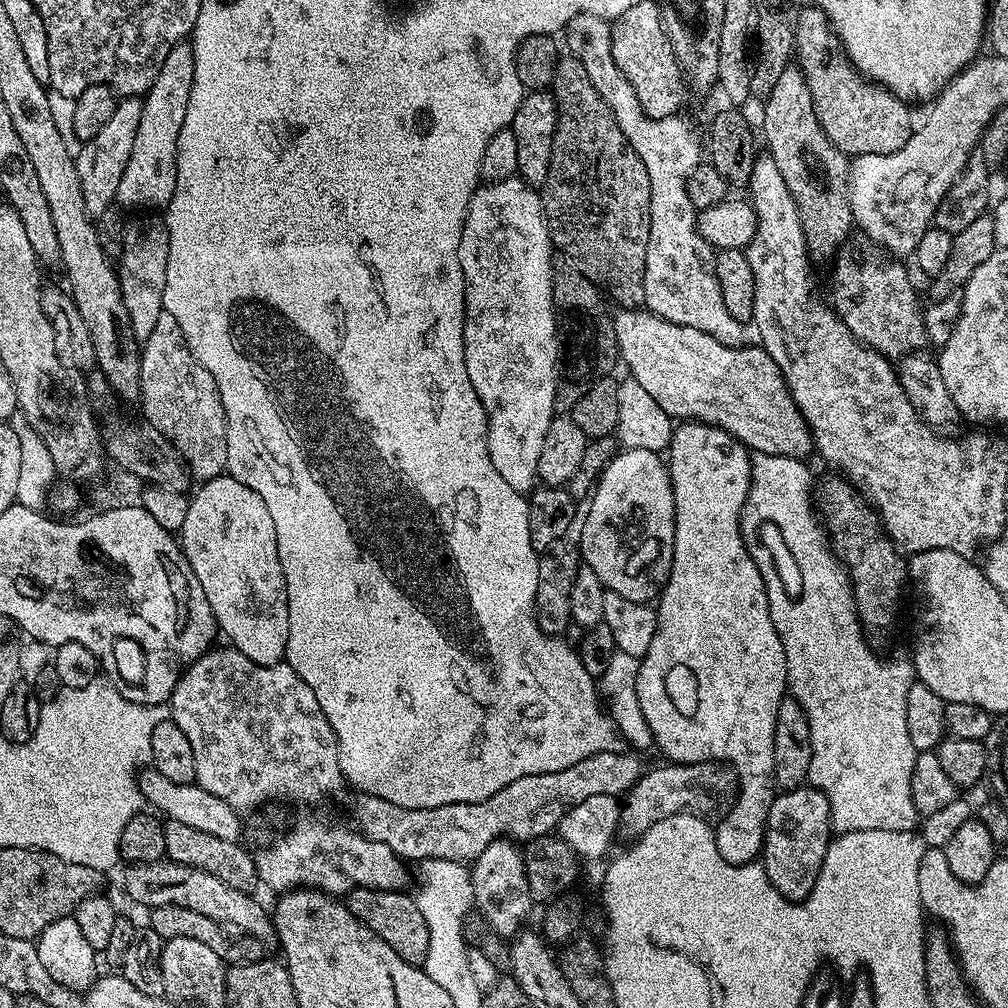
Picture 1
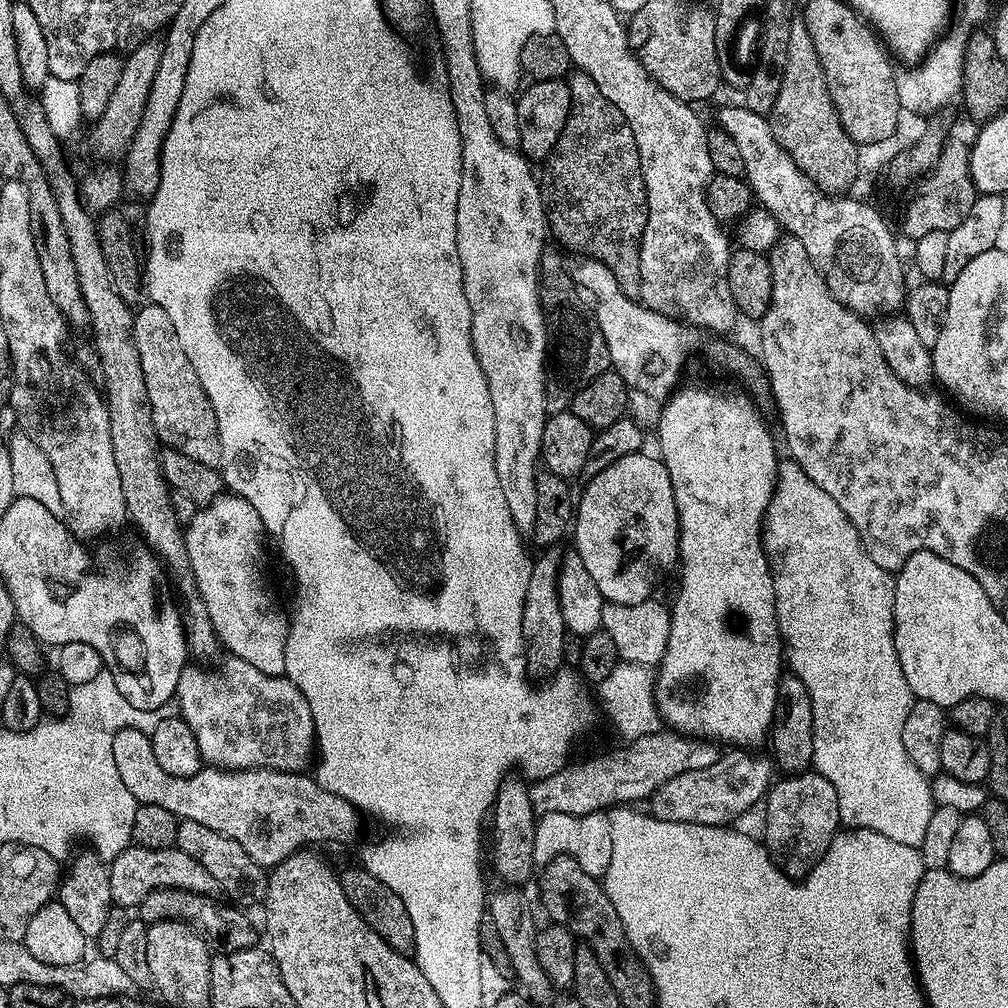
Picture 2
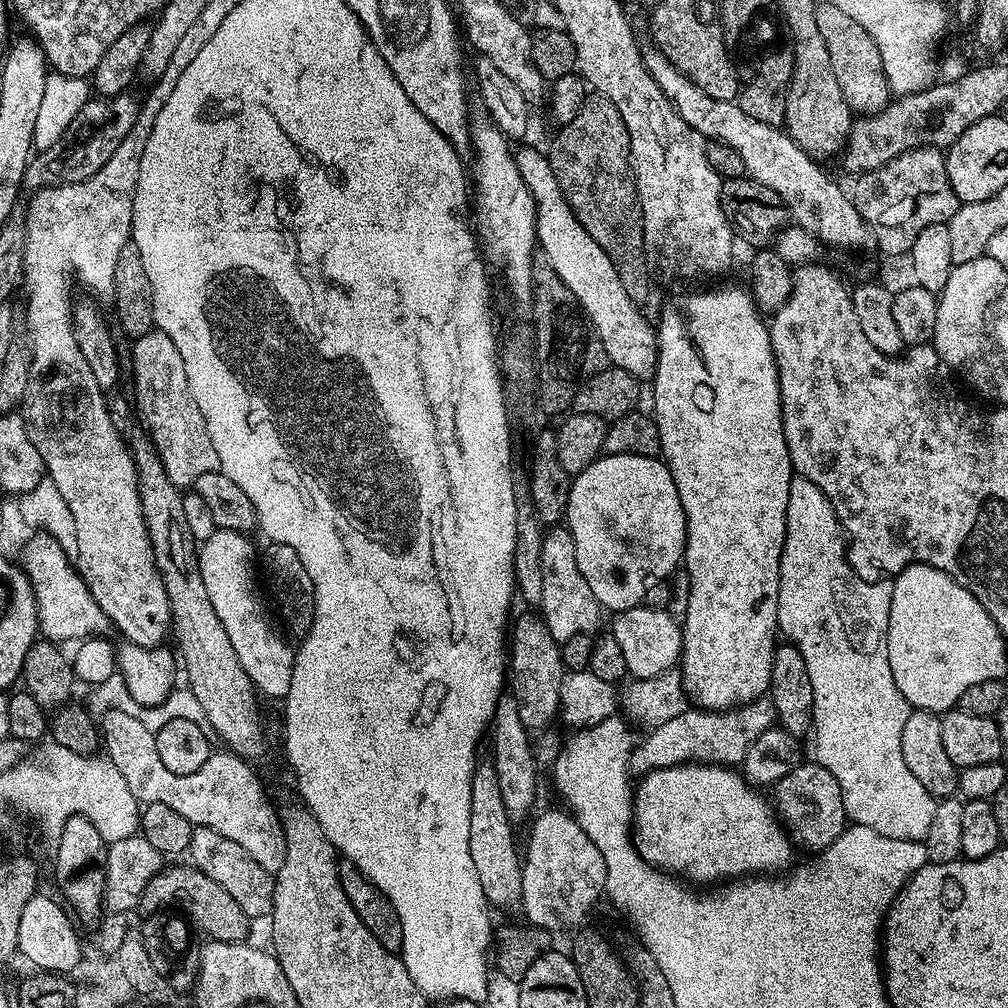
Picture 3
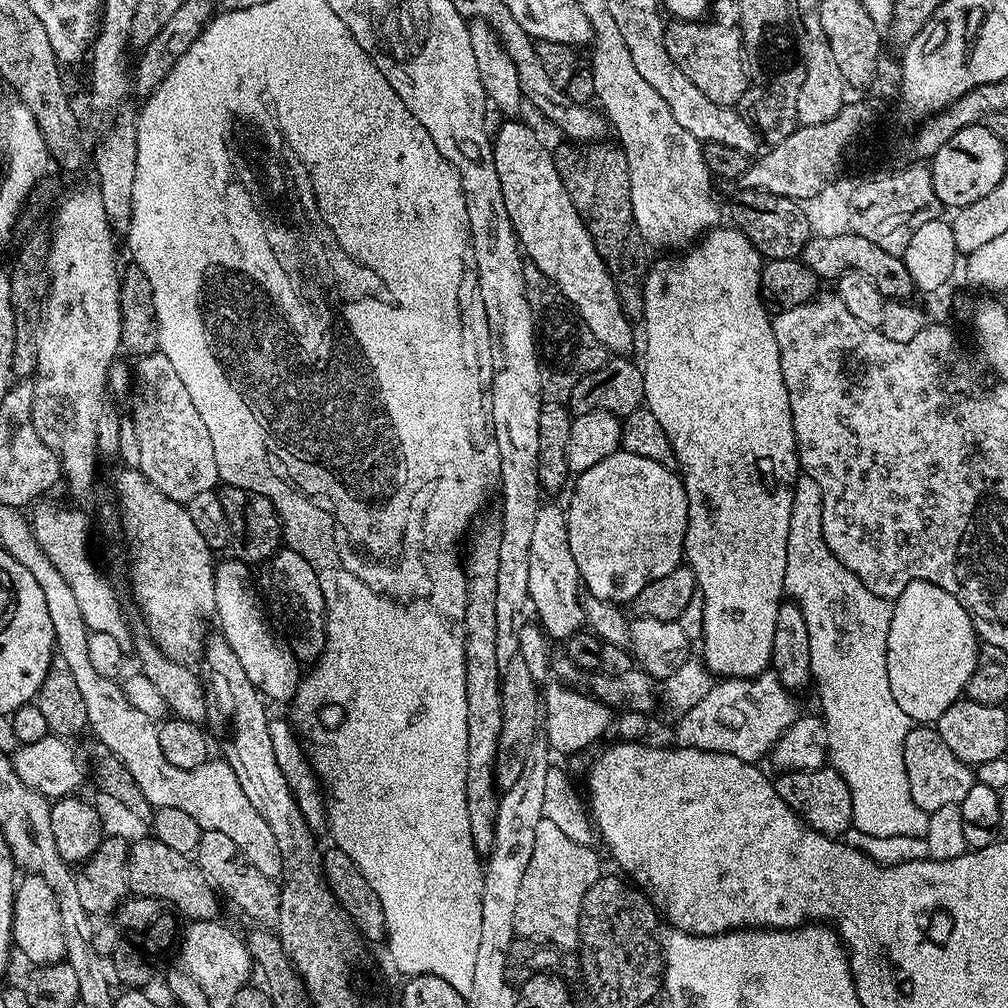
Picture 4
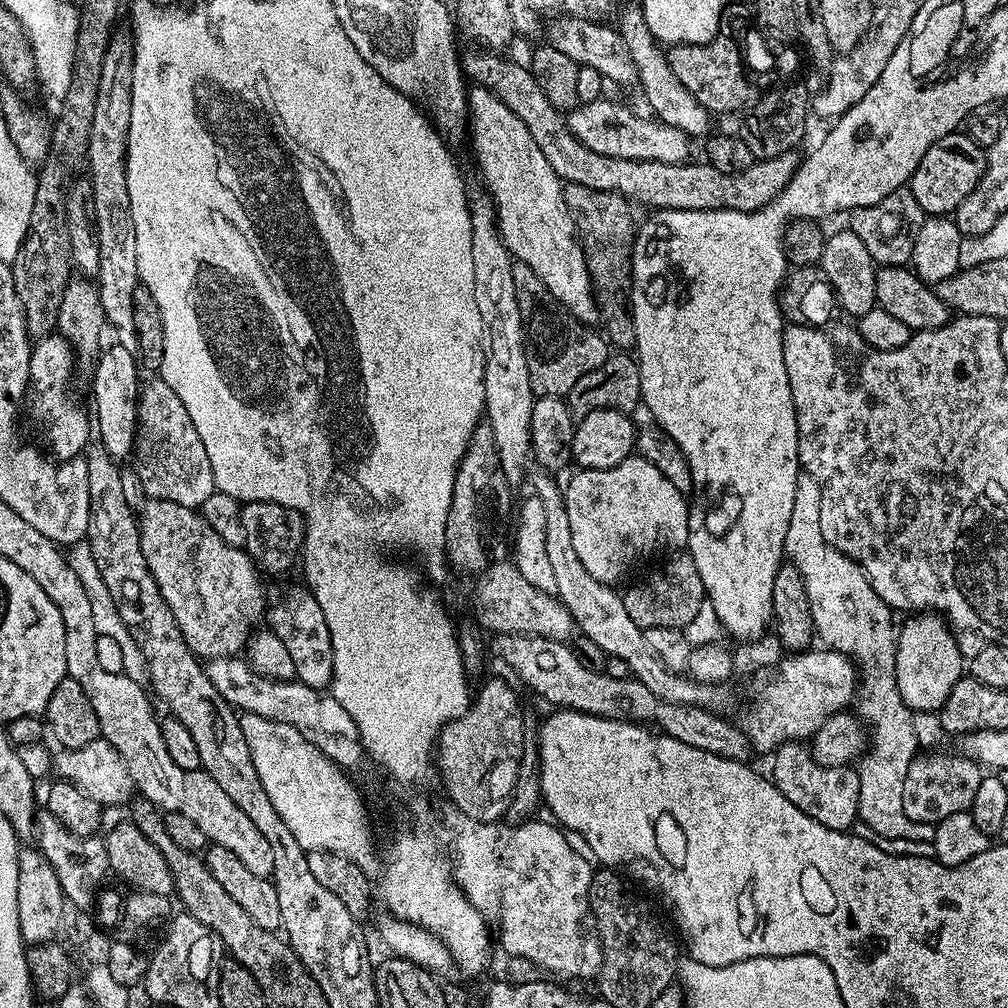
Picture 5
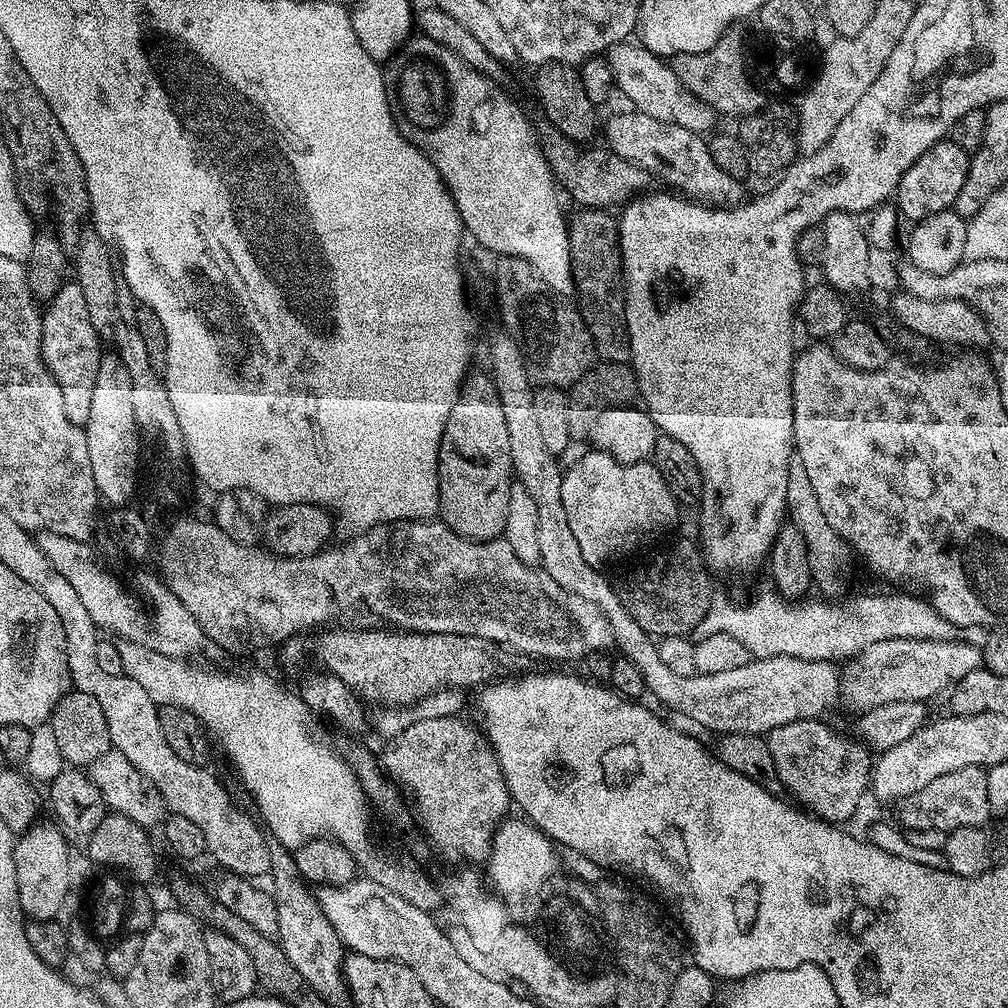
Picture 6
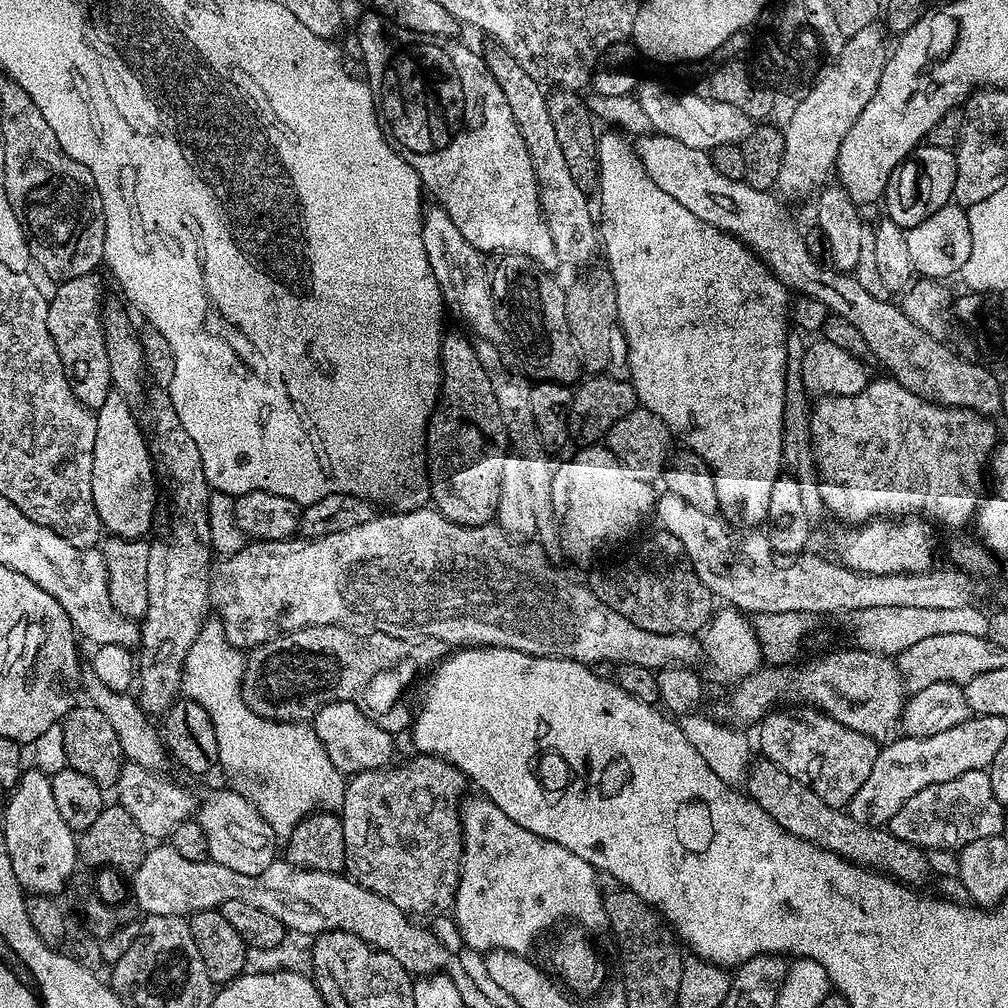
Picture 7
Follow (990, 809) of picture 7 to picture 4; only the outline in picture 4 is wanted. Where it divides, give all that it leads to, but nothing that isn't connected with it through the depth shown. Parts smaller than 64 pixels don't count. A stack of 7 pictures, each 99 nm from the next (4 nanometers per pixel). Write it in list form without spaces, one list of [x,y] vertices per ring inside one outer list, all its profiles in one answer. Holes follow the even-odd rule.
[[[912,726],[905,740],[906,776],[909,778],[910,798],[922,812],[933,812],[941,806],[960,804],[966,794],[970,794],[974,783],[973,769],[942,742],[942,738],[932,726]]]

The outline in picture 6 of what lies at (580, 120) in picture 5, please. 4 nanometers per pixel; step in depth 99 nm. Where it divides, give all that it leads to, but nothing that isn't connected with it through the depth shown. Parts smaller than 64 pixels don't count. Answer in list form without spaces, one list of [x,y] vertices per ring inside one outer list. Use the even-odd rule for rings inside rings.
[[[627,111],[610,117],[608,125],[602,128],[602,136],[604,132],[608,139],[607,147],[617,156],[637,164],[655,179],[657,176],[665,180],[669,189],[679,190],[693,202],[709,206],[735,206],[745,199],[745,185],[718,170],[714,158],[710,158],[708,141],[701,133],[682,130],[682,126],[674,126],[670,122],[658,122],[658,118],[650,118],[650,114]]]

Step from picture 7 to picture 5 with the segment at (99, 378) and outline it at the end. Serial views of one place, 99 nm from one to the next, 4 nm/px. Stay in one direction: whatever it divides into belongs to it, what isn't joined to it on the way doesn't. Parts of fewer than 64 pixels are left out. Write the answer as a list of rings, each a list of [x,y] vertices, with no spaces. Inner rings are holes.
[[[49,334],[35,341],[30,354],[30,404],[36,416],[48,416],[48,440],[52,443],[51,455],[57,461],[73,460],[85,451],[93,439],[94,424],[90,412],[76,401],[72,393],[72,367],[78,364],[74,349],[63,336]]]

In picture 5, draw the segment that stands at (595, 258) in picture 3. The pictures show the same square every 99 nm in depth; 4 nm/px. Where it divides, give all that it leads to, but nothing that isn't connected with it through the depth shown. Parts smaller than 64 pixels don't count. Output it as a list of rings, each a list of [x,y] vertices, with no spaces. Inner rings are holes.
[[[473,87],[468,93],[468,110],[476,164],[480,167],[480,176],[484,179],[485,186],[488,187],[485,188],[487,195],[496,203],[496,226],[500,229],[504,245],[515,259],[526,262],[526,266],[530,266],[530,270],[534,270],[534,274],[542,278],[546,290],[550,290],[550,294],[554,294],[554,298],[558,298],[560,305],[574,314],[574,318],[589,326],[595,325],[598,313],[592,279],[588,276],[586,258],[577,239],[576,227],[572,224],[572,215],[564,201],[564,184],[560,176],[554,174],[550,162],[546,162],[546,154],[538,150],[538,142],[530,138],[530,130],[526,130],[522,118],[518,118],[518,114],[514,114],[514,110],[510,110],[510,106],[506,106],[506,102],[499,100],[490,89]]]

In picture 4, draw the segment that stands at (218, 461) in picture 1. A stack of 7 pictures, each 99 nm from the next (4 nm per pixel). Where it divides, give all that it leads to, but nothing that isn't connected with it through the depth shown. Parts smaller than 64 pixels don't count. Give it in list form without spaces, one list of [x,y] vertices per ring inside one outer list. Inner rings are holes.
[[[157,350],[135,361],[131,396],[130,417],[138,434],[141,474],[171,500],[187,502],[202,491],[215,489],[221,478],[210,430],[194,410],[194,402],[190,402],[190,394],[166,354]]]

